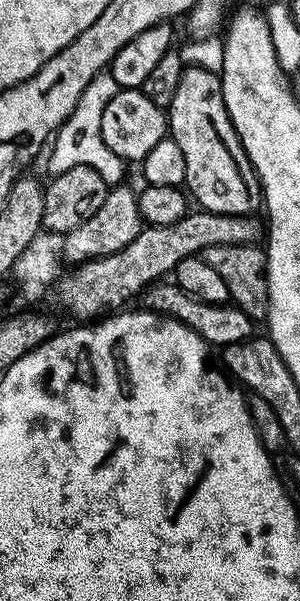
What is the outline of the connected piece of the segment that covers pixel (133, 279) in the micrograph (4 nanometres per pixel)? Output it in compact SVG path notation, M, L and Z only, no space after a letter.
M203 210L189 211L187 216L170 222L170 226L141 227L138 238L122 250L109 256L99 256L79 266L72 266L60 276L54 285L56 304L69 312L76 322L92 322L105 314L123 309L127 300L141 295L144 289L175 273L178 262L191 256L199 256L210 246L242 246L256 244L262 236L262 224L255 215L235 216L214 214Z

